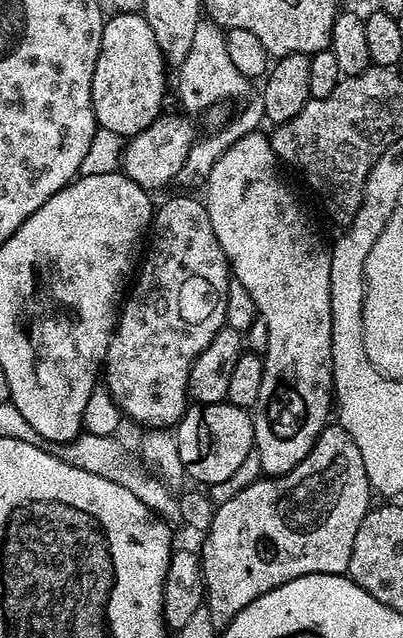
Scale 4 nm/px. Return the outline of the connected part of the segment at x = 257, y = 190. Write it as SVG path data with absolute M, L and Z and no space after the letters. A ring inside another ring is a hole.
M255 130L244 134L233 144L224 154L220 156L216 162L216 166L212 166L210 175L204 181L204 189L206 188L206 196L204 195L204 203L208 214L212 218L212 230L216 230L216 238L220 242L220 246L224 250L226 260L232 269L233 279L240 282L240 286L248 289L248 294L252 294L252 302L256 302L259 317L264 322L264 326L268 326L268 350L264 353L264 382L260 382L260 398L252 412L254 422L254 447L256 460L258 456L258 464L263 468L266 476L283 476L288 474L288 470L292 470L302 461L312 450L312 446L316 442L316 438L321 434L323 428L327 427L328 420L326 415L332 412L332 397L334 395L334 367L332 366L332 302L330 295L332 294L332 262L330 261L330 248L328 244L318 237L318 232L314 229L314 224L310 221L308 213L302 209L300 201L294 197L292 189L286 185L284 177L278 173L280 169L280 161L276 153L270 145L270 137L262 130Z

